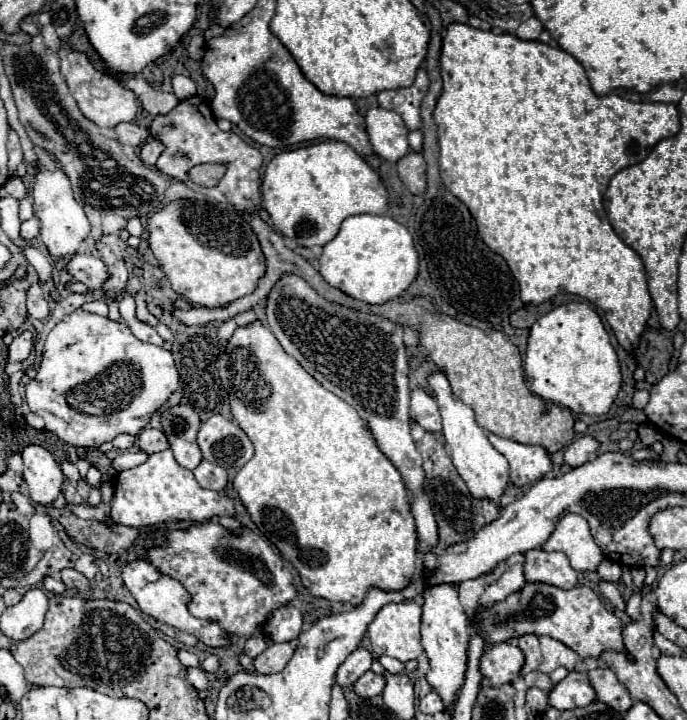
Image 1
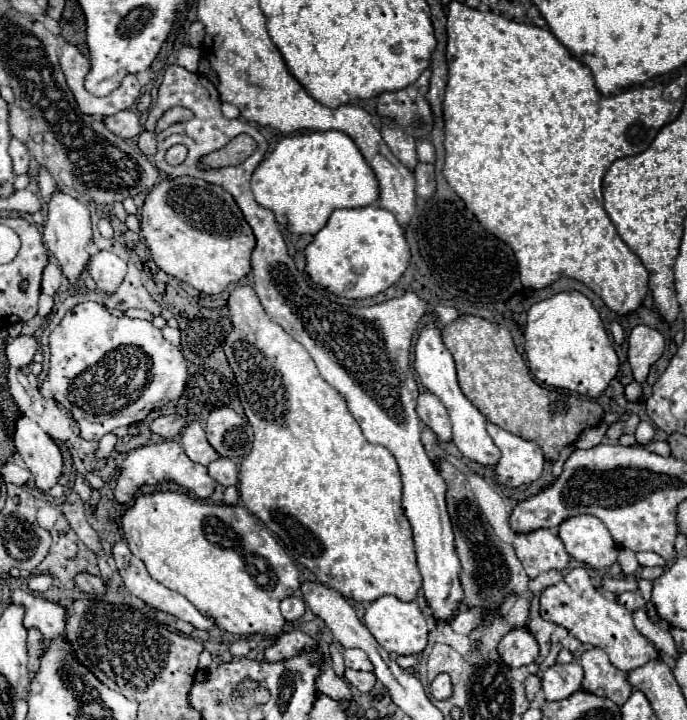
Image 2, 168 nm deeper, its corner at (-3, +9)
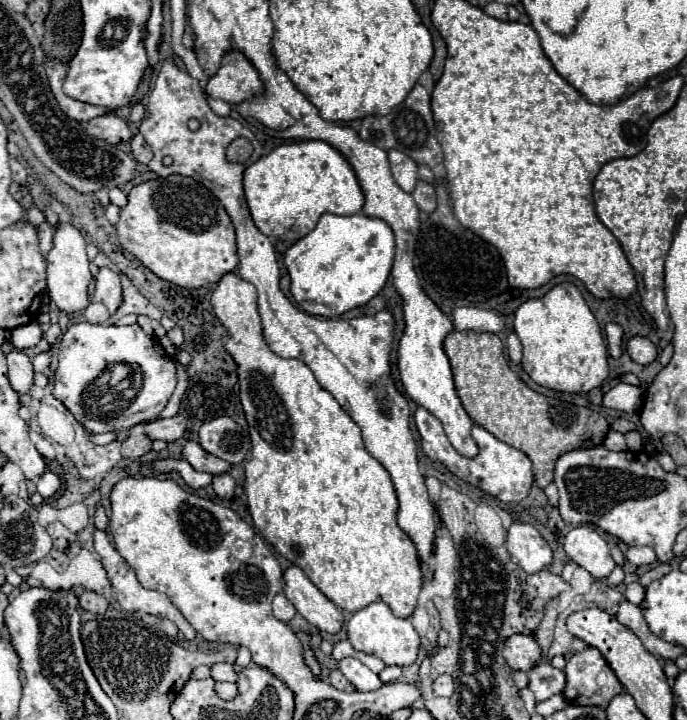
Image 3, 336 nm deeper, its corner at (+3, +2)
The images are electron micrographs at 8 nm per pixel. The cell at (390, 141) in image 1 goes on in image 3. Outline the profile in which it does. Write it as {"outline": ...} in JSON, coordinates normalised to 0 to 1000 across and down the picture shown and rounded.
{"outline":[[[565,210],[565,221],[568,221],[568,232],[571,232],[571,243],[574,251],[594,268],[603,265],[606,249],[608,249],[608,235],[606,235],[606,224],[597,221],[594,215],[588,215],[585,210]]]}

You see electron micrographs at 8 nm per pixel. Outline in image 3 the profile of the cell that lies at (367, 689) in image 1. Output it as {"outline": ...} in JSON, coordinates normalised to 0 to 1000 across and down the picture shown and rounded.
{"outline":[[[486,929],[483,935],[480,935],[480,949],[489,954],[489,957],[495,957],[495,960],[515,960],[515,954],[512,954],[512,949],[507,949],[507,943],[501,943],[501,938],[492,932],[492,929]]]}

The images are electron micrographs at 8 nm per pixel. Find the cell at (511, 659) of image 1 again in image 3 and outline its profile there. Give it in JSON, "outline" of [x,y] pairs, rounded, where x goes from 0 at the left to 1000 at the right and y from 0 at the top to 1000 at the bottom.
{"outline":[[[745,882],[734,893],[734,915],[745,932],[771,932],[786,918],[786,899],[774,882]]]}

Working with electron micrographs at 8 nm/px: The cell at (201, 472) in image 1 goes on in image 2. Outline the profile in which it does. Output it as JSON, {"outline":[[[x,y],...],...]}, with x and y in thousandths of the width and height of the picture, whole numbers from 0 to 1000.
{"outline":[[[317,636],[317,639],[306,642],[303,658],[306,658],[317,672],[323,672],[326,678],[344,675],[344,669],[346,669],[346,650],[344,650],[344,644],[341,644],[338,639],[332,639],[332,636]]]}

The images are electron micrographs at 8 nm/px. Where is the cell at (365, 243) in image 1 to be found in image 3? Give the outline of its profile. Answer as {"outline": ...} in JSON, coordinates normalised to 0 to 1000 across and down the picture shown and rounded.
{"outline":[[[472,296],[466,301],[463,313],[445,329],[434,332],[413,354],[413,365],[416,365],[422,388],[425,388],[422,404],[431,415],[431,421],[443,432],[448,432],[454,438],[469,438],[469,440],[498,438],[509,429],[533,424],[541,413],[547,413],[568,385],[571,363],[574,363],[571,318],[556,304],[536,301],[530,296],[518,296],[518,299],[507,299],[507,301]]]}

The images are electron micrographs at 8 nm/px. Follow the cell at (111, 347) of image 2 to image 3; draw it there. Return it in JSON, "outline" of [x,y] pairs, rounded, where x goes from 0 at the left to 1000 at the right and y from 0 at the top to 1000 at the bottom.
{"outline":[[[116,446],[87,471],[76,549],[125,599],[172,601],[227,579],[250,551],[256,529],[253,499],[201,449],[172,454]]]}

